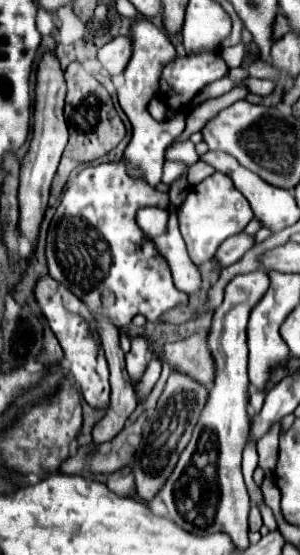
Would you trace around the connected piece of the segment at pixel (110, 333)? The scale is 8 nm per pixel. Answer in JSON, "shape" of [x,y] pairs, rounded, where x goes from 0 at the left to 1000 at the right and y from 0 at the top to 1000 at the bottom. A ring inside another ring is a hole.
{"shape":[[[323,580],[337,620],[370,667],[370,717],[350,750],[310,771],[310,796],[343,800],[377,793],[417,768],[430,746],[457,735],[457,717],[417,667],[417,638],[397,623],[397,595],[363,580]]]}

